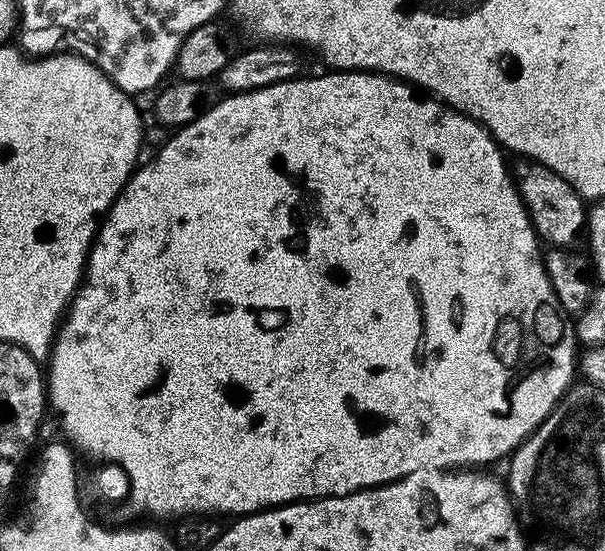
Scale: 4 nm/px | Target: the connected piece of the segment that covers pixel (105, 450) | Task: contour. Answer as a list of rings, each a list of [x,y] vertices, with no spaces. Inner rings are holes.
[[[342,71],[342,72],[340,72],[340,73],[325,73],[325,74],[329,74],[329,75],[321,75],[321,76],[319,76],[319,77],[318,77],[318,79],[305,79],[305,78],[306,78],[306,77],[298,77],[298,78],[295,78],[295,79],[292,79],[292,81],[290,81],[290,83],[280,83],[280,84],[279,84],[279,85],[271,85],[271,89],[259,89],[259,90],[258,90],[258,91],[252,91],[252,92],[251,92],[251,93],[247,93],[247,94],[246,94],[246,95],[229,95],[229,96],[228,96],[228,97],[225,97],[225,98],[222,98],[222,99],[221,99],[221,100],[220,100],[220,101],[218,101],[218,102],[216,102],[216,103],[214,103],[214,104],[212,104],[212,106],[211,106],[211,107],[209,107],[209,109],[208,109],[208,110],[207,110],[207,111],[205,111],[205,113],[204,113],[204,114],[203,114],[203,115],[201,115],[201,116],[200,116],[200,117],[198,117],[198,119],[197,119],[197,120],[196,120],[196,121],[194,121],[194,123],[193,123],[193,124],[189,124],[189,125],[187,125],[187,126],[186,126],[186,127],[184,127],[184,128],[182,128],[182,129],[181,129],[181,130],[178,130],[178,131],[177,131],[177,132],[176,132],[176,134],[174,134],[174,135],[173,135],[173,136],[172,136],[172,137],[174,137],[174,139],[173,139],[173,140],[171,140],[171,141],[170,141],[170,143],[169,143],[169,144],[167,144],[167,145],[166,145],[166,147],[165,147],[165,148],[163,148],[163,149],[162,149],[162,151],[161,151],[161,152],[159,152],[159,153],[158,153],[158,155],[157,155],[157,156],[155,156],[155,157],[154,157],[154,159],[153,159],[153,160],[151,160],[151,161],[150,161],[150,163],[149,163],[149,164],[147,164],[147,165],[146,165],[146,167],[145,167],[145,164],[144,164],[144,166],[142,166],[142,167],[141,167],[141,168],[140,168],[140,170],[138,170],[138,171],[137,171],[137,172],[136,172],[136,174],[134,174],[134,176],[133,176],[133,178],[132,178],[132,179],[130,179],[130,181],[129,181],[129,183],[128,183],[128,184],[127,184],[127,186],[126,186],[126,187],[125,187],[125,191],[124,191],[124,192],[123,192],[123,193],[122,193],[122,195],[120,195],[120,196],[119,196],[119,197],[118,197],[118,198],[117,198],[117,200],[116,200],[116,201],[115,201],[115,205],[114,205],[114,206],[113,206],[113,209],[112,209],[112,211],[110,211],[110,212],[109,212],[109,214],[108,214],[108,215],[106,215],[106,216],[105,216],[105,221],[104,221],[104,223],[102,223],[102,224],[101,224],[101,229],[100,229],[100,231],[98,231],[98,232],[97,232],[97,240],[95,240],[95,241],[94,241],[94,242],[93,242],[93,251],[92,251],[92,253],[91,253],[91,254],[90,254],[90,255],[89,255],[89,266],[88,266],[88,267],[86,267],[86,268],[85,268],[85,282],[84,282],[84,283],[82,283],[82,285],[81,285],[81,289],[80,289],[80,291],[78,291],[78,293],[77,293],[77,295],[76,295],[76,296],[75,296],[75,298],[73,298],[73,306],[72,306],[72,307],[70,307],[70,308],[69,308],[69,310],[68,310],[68,312],[67,312],[67,314],[66,314],[66,316],[65,316],[65,318],[64,318],[64,320],[63,320],[63,322],[62,322],[62,325],[61,325],[61,329],[60,329],[60,331],[58,331],[58,332],[57,332],[57,342],[56,342],[56,343],[54,343],[54,344],[53,344],[53,353],[52,353],[52,356],[51,356],[51,358],[50,358],[50,359],[49,359],[49,360],[48,360],[48,363],[47,363],[47,399],[48,399],[48,402],[49,402],[49,403],[50,403],[50,404],[51,404],[51,411],[52,411],[52,414],[53,414],[53,411],[54,411],[54,413],[55,413],[55,414],[57,414],[57,415],[58,415],[58,417],[59,417],[59,418],[61,418],[61,427],[62,427],[62,429],[63,429],[63,430],[65,430],[65,435],[66,435],[66,436],[65,436],[65,435],[64,435],[64,438],[65,438],[65,439],[66,439],[66,440],[68,440],[68,442],[69,442],[69,443],[70,443],[70,444],[72,444],[72,446],[73,446],[73,447],[74,447],[74,448],[76,448],[76,450],[77,450],[77,451],[78,451],[78,452],[80,452],[80,454],[81,454],[81,451],[82,451],[82,453],[83,453],[83,454],[85,454],[85,455],[86,455],[86,457],[87,457],[87,458],[89,458],[89,459],[98,459],[98,461],[99,461],[99,462],[98,462],[98,464],[101,464],[101,465],[112,465],[112,466],[115,466],[115,467],[122,467],[122,469],[124,469],[124,471],[125,471],[125,472],[126,472],[126,473],[127,473],[127,477],[128,477],[128,478],[129,478],[129,485],[130,485],[130,488],[131,488],[131,504],[132,504],[132,503],[133,503],[133,507],[134,507],[134,509],[135,509],[135,510],[137,510],[137,511],[142,511],[142,513],[143,513],[143,514],[145,514],[145,515],[154,515],[154,517],[155,517],[155,518],[157,518],[157,519],[173,519],[173,520],[172,520],[172,521],[180,521],[180,520],[182,520],[182,519],[184,519],[184,518],[186,518],[186,517],[188,517],[188,516],[190,516],[190,515],[199,515],[199,516],[202,516],[202,517],[222,517],[222,516],[221,516],[221,515],[233,515],[233,516],[232,516],[232,517],[244,517],[244,516],[246,516],[246,515],[260,515],[260,514],[261,514],[261,512],[262,512],[262,511],[271,511],[271,510],[274,510],[274,509],[276,509],[276,508],[278,508],[278,507],[288,507],[288,506],[289,506],[289,504],[290,504],[290,503],[307,503],[307,502],[310,502],[310,501],[312,501],[312,500],[315,500],[315,499],[338,499],[338,498],[339,498],[339,497],[343,497],[343,496],[344,496],[344,495],[354,495],[354,494],[355,494],[355,493],[359,493],[359,492],[360,492],[360,491],[369,491],[369,490],[371,490],[371,488],[373,488],[373,487],[385,487],[385,486],[386,486],[386,485],[388,485],[388,484],[389,484],[389,483],[398,483],[398,482],[399,482],[399,481],[403,481],[403,480],[404,480],[404,479],[406,479],[406,478],[407,478],[407,477],[411,477],[411,476],[412,476],[412,475],[419,475],[419,474],[423,474],[423,473],[424,473],[424,472],[425,472],[425,471],[459,471],[459,470],[462,470],[462,469],[485,469],[485,468],[488,468],[488,466],[487,466],[487,465],[488,465],[488,463],[497,463],[497,462],[499,462],[499,461],[500,461],[500,459],[505,459],[505,460],[508,460],[508,459],[509,459],[509,458],[510,458],[510,456],[512,456],[512,454],[513,454],[513,452],[515,452],[515,451],[517,451],[517,450],[518,450],[518,449],[520,449],[520,447],[522,447],[522,446],[523,446],[523,445],[524,445],[524,444],[525,444],[525,443],[526,443],[526,442],[527,442],[527,440],[529,440],[529,438],[531,438],[531,437],[532,437],[532,436],[533,436],[533,435],[534,435],[534,434],[535,434],[535,433],[536,433],[536,431],[537,431],[537,430],[538,430],[538,429],[540,429],[540,428],[541,428],[541,426],[542,426],[542,425],[543,425],[543,421],[547,421],[547,417],[551,417],[551,413],[552,413],[552,412],[553,412],[553,410],[554,410],[554,409],[556,409],[556,407],[558,407],[558,405],[559,405],[559,404],[560,404],[560,403],[561,403],[561,400],[562,400],[562,399],[564,399],[564,398],[565,398],[565,395],[566,395],[566,394],[567,394],[567,392],[569,392],[569,391],[570,391],[570,389],[571,389],[571,388],[572,388],[572,387],[573,387],[573,386],[574,386],[574,383],[575,383],[575,380],[573,380],[573,378],[575,378],[575,379],[577,379],[577,378],[578,378],[578,375],[579,375],[579,350],[578,350],[578,351],[577,351],[577,347],[578,347],[578,348],[579,348],[579,340],[578,340],[578,338],[577,338],[577,336],[576,336],[576,334],[574,334],[574,332],[573,332],[573,331],[572,331],[572,330],[571,330],[571,327],[570,327],[570,324],[569,324],[569,327],[568,327],[568,325],[567,325],[567,324],[565,324],[565,322],[567,322],[567,316],[566,316],[566,314],[565,314],[565,312],[564,312],[564,311],[562,311],[562,310],[561,310],[561,303],[560,303],[560,301],[558,301],[558,299],[557,299],[557,294],[556,294],[556,293],[555,293],[555,289],[554,289],[554,288],[553,288],[553,285],[552,285],[552,283],[551,283],[551,281],[550,281],[550,280],[549,280],[549,275],[548,275],[548,269],[547,269],[547,267],[546,267],[546,260],[545,260],[545,259],[544,259],[544,258],[543,258],[543,244],[542,244],[542,242],[541,242],[541,240],[540,240],[540,239],[538,239],[538,237],[537,237],[537,230],[535,230],[535,229],[534,229],[534,228],[533,228],[533,222],[532,222],[532,221],[531,221],[531,217],[530,217],[530,216],[529,216],[529,211],[528,211],[528,210],[527,210],[527,208],[526,208],[526,207],[525,207],[525,203],[524,203],[524,202],[523,202],[523,201],[522,201],[522,200],[521,200],[521,195],[520,195],[520,194],[519,194],[519,192],[517,192],[517,184],[516,184],[516,182],[515,182],[515,175],[514,175],[514,172],[513,172],[513,171],[512,171],[512,170],[511,170],[511,167],[508,167],[508,165],[507,165],[507,164],[505,164],[505,158],[507,158],[507,155],[506,155],[506,152],[505,152],[505,151],[504,151],[504,150],[503,150],[503,148],[502,148],[502,146],[501,146],[501,144],[500,144],[500,143],[498,143],[498,142],[497,142],[497,140],[496,140],[496,139],[494,139],[494,138],[493,138],[493,136],[492,136],[492,135],[490,135],[490,134],[489,134],[489,130],[488,130],[488,129],[486,129],[486,127],[481,127],[481,126],[479,126],[479,125],[478,125],[478,124],[477,124],[477,123],[476,123],[476,121],[474,121],[474,119],[468,119],[468,118],[467,118],[467,117],[466,117],[466,115],[461,115],[461,114],[460,114],[460,113],[458,113],[458,111],[452,111],[452,110],[451,110],[451,109],[450,109],[450,108],[449,108],[449,107],[447,107],[447,106],[445,106],[445,104],[444,104],[444,103],[442,103],[442,102],[440,102],[440,101],[438,101],[438,100],[436,100],[436,99],[434,99],[434,98],[432,98],[432,97],[426,97],[426,96],[425,96],[425,95],[424,95],[424,94],[421,94],[421,93],[418,93],[418,92],[417,92],[417,91],[416,91],[416,90],[414,90],[414,88],[413,88],[413,87],[412,87],[412,86],[410,86],[410,84],[408,84],[408,83],[402,83],[402,82],[401,82],[401,80],[400,80],[400,79],[390,79],[390,78],[389,78],[389,76],[387,76],[387,75],[374,75],[374,74],[372,74],[372,73],[366,73],[366,72],[364,72],[364,71]]]

